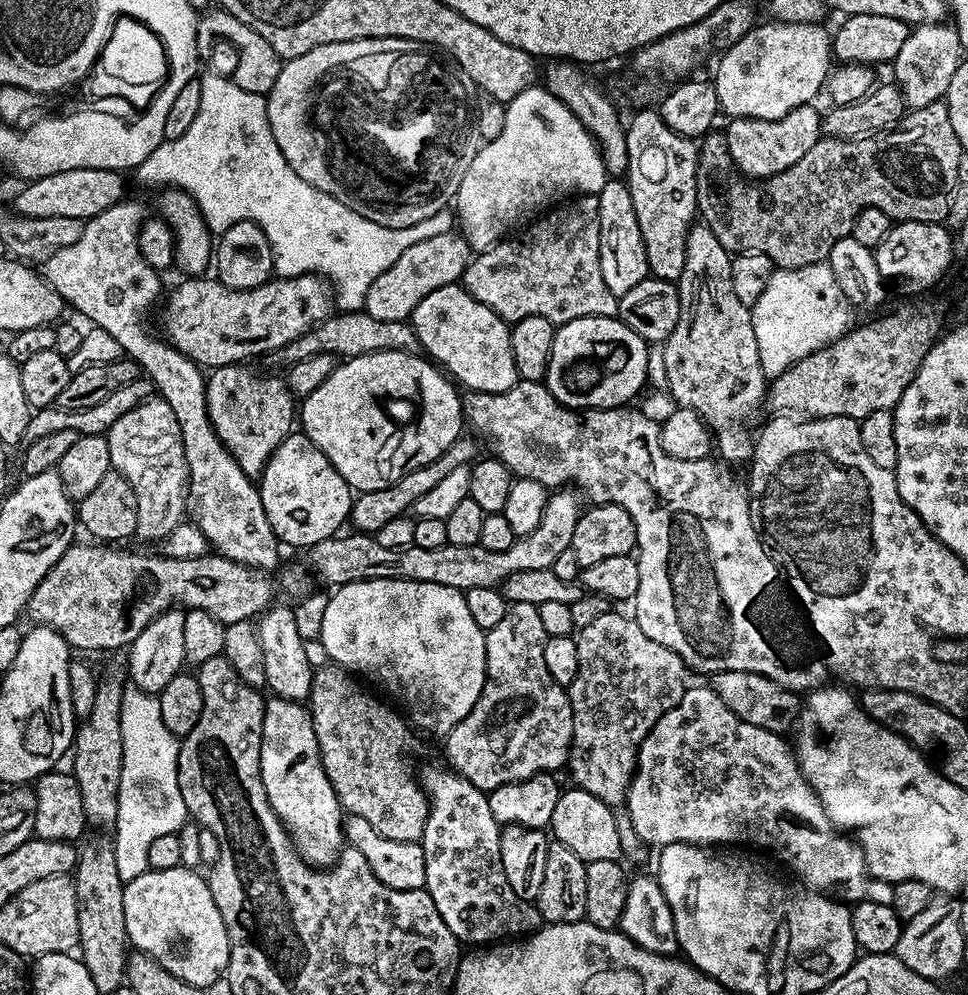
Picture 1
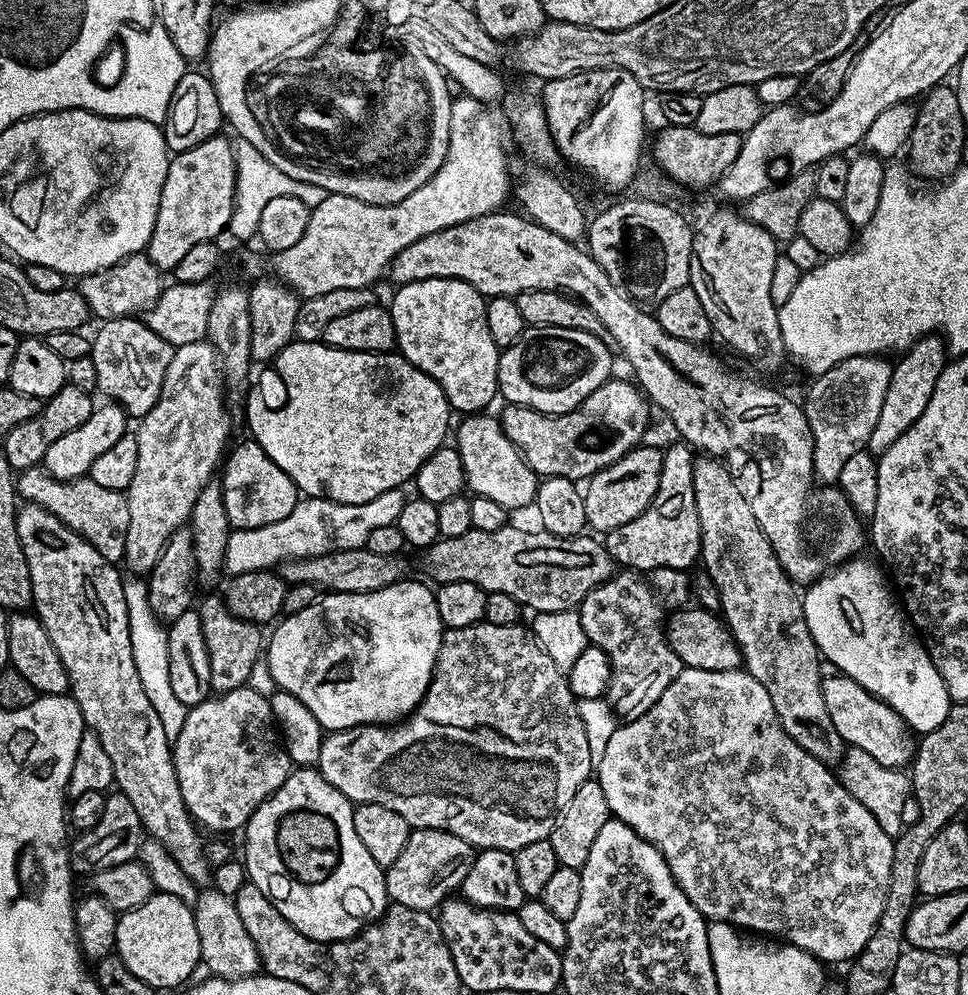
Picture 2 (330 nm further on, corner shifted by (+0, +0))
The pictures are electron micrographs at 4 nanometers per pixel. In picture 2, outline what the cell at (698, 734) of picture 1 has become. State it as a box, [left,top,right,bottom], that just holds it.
[598,670,894,966]

